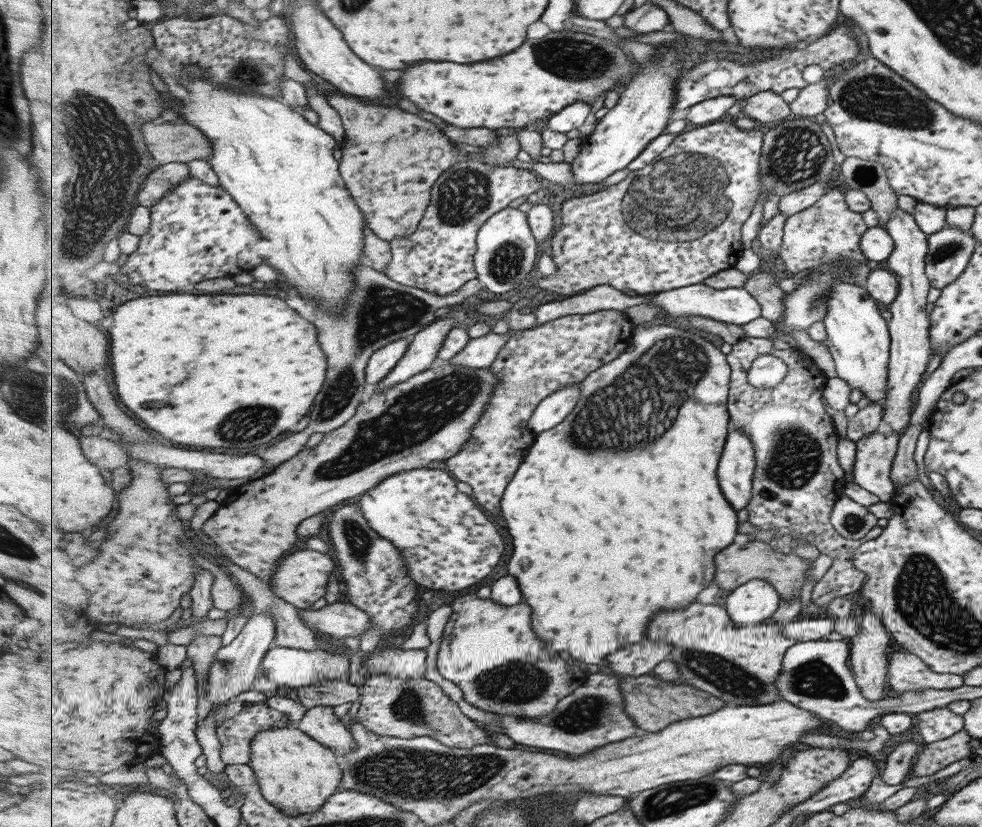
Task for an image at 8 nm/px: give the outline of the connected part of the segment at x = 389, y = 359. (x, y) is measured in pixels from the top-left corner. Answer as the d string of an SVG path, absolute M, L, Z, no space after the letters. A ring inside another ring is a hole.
M399 339L390 342L387 346L372 354L366 369L366 381L370 388L379 384L391 374L391 371L399 364L402 356L405 356L409 345L409 340Z

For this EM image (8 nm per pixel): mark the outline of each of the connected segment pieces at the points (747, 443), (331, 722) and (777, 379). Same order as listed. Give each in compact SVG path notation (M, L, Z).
M731 428L721 457L721 488L735 510L748 508L753 498L756 468L753 441L738 428Z
M317 705L310 708L297 727L310 734L317 742L331 750L341 750L341 759L359 748L353 738L349 723L341 720L335 712L336 706Z
M762 354L749 371L749 382L760 389L772 389L784 381L788 364L774 354Z

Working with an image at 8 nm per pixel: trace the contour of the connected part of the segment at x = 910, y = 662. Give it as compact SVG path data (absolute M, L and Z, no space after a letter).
M894 646L888 654L886 669L885 687L889 694L921 689L950 689L962 685L962 675L933 672L920 658Z

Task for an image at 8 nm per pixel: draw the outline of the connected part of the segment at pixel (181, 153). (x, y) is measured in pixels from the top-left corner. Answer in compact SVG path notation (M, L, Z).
M151 121L143 126L145 142L157 165L211 158L212 142L187 122Z

